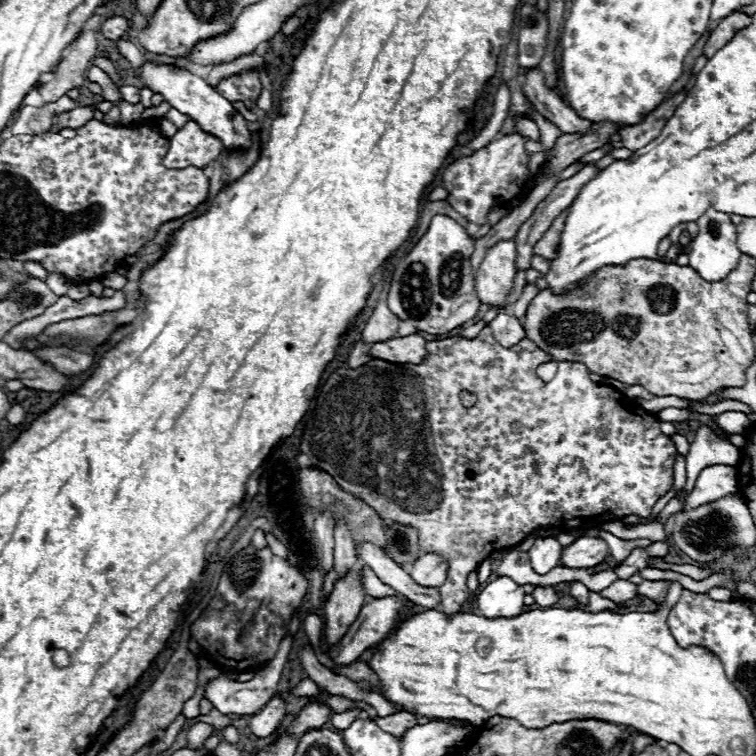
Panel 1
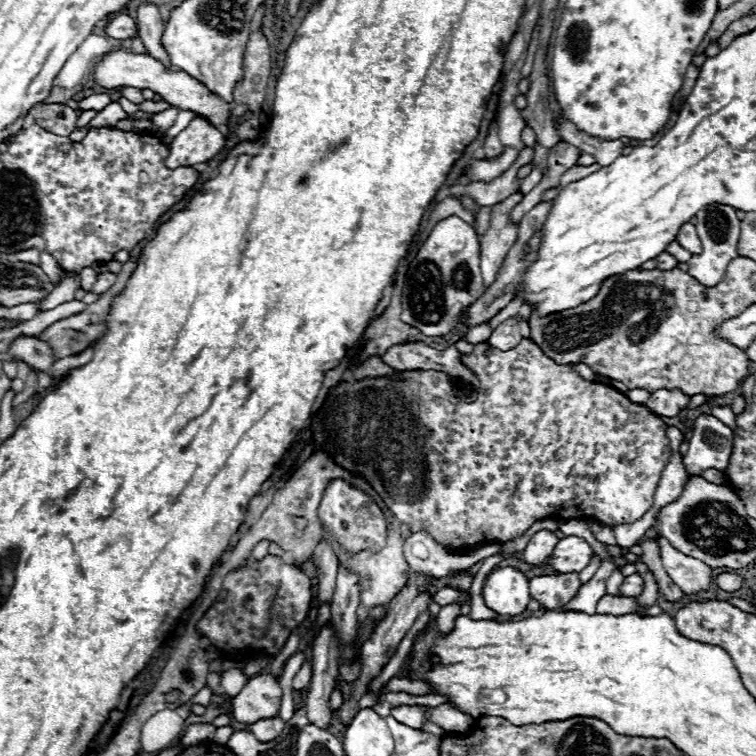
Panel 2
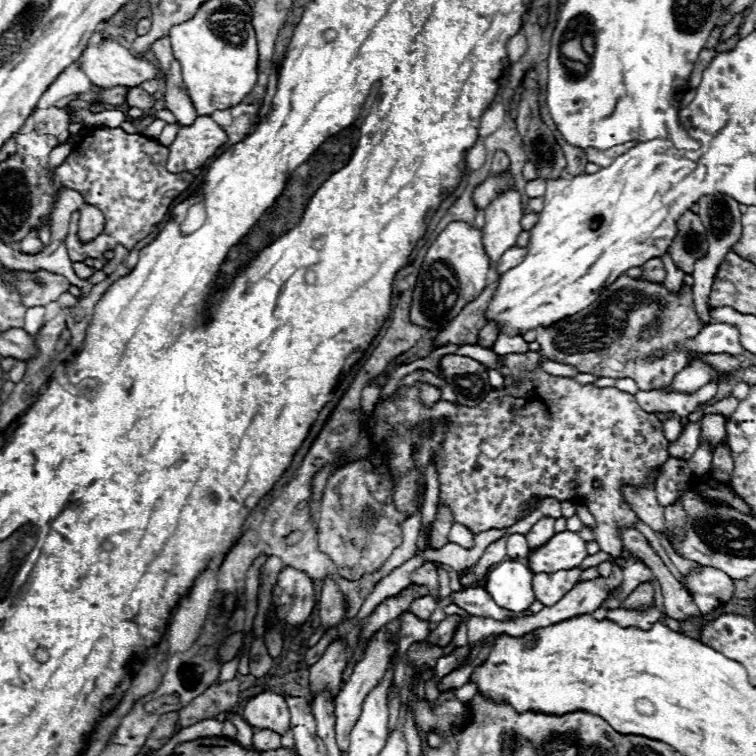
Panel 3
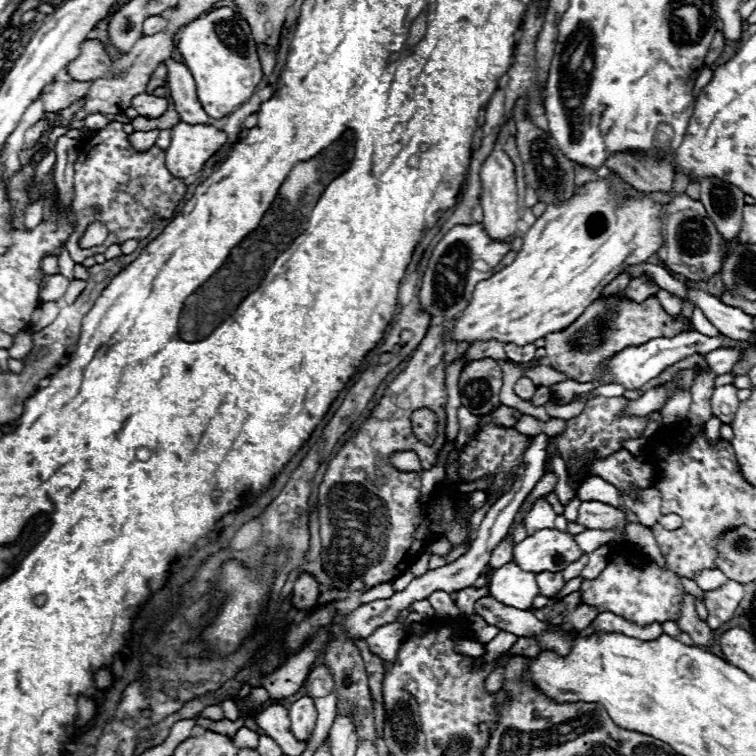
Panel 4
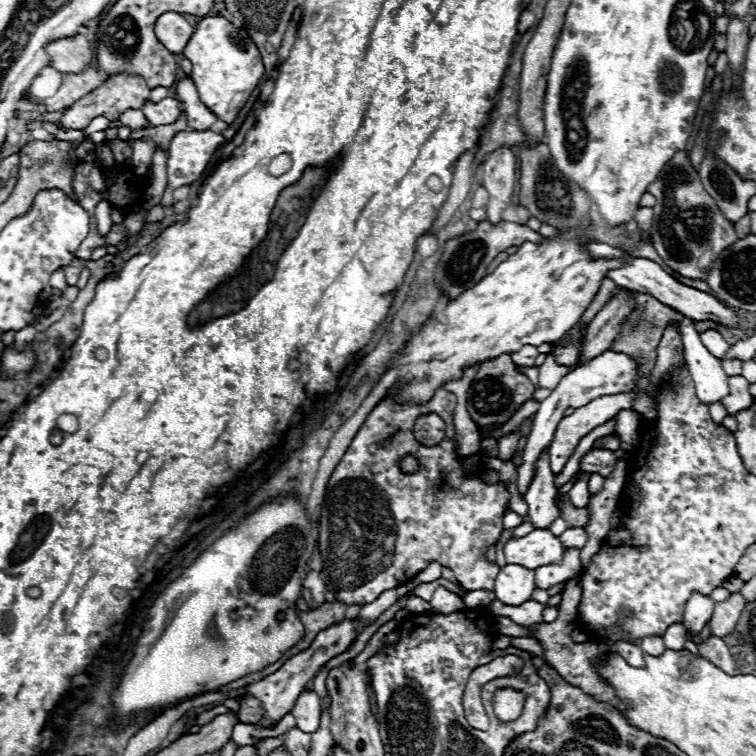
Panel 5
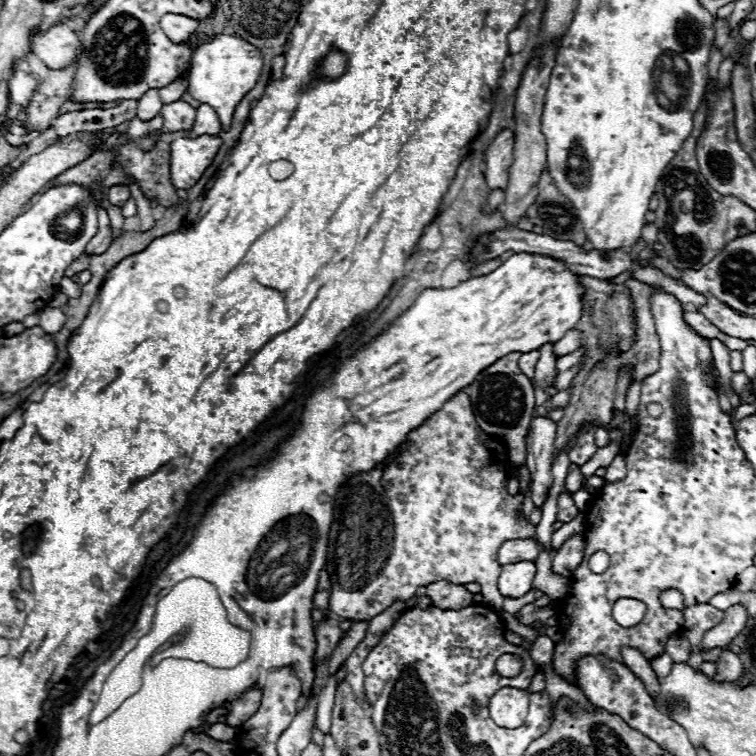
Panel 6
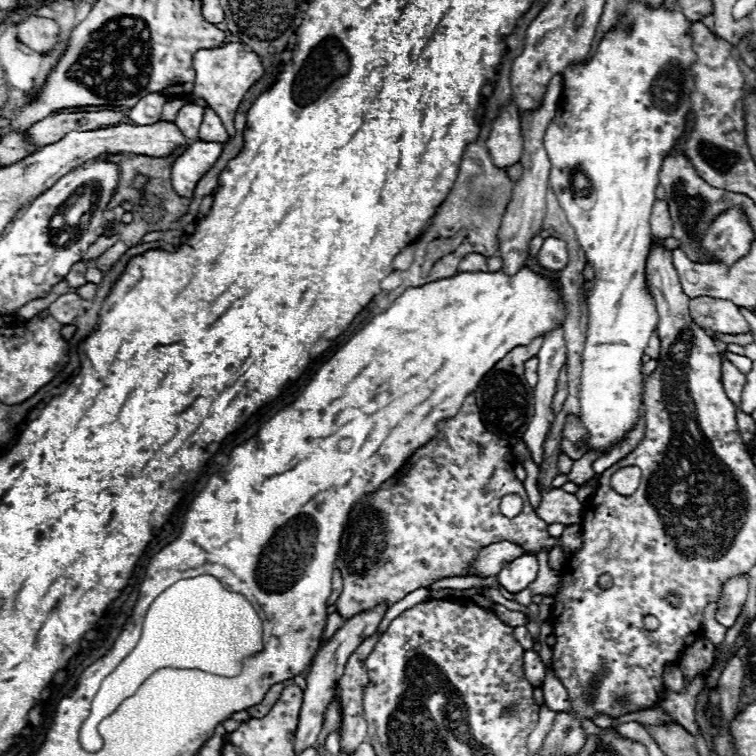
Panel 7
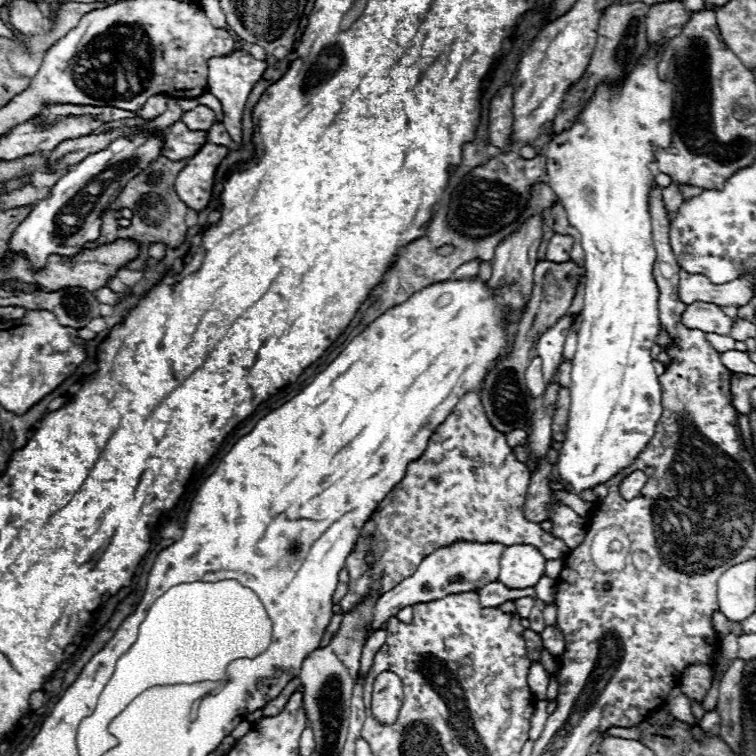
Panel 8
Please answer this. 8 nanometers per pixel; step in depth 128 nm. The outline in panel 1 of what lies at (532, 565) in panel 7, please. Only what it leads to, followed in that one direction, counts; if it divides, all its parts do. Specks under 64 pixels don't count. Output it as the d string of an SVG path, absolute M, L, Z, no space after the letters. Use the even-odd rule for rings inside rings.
M500 576L484 586L476 596L476 604L486 618L512 618L524 608L524 588L508 576Z

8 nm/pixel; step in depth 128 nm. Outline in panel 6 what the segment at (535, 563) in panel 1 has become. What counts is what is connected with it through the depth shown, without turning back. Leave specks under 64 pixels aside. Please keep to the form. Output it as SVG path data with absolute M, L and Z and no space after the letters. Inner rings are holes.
M536 414L526 434L526 466L532 476L530 496L536 506L544 504L544 494L552 484L552 452L556 440L556 422Z

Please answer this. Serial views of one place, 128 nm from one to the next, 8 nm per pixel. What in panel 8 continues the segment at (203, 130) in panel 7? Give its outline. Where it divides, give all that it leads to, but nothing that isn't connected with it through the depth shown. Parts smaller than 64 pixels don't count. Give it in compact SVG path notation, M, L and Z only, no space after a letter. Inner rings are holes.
M218 122L208 130L208 142L226 146L228 150L238 150L238 144L228 136L228 132L224 130L224 124L218 124Z

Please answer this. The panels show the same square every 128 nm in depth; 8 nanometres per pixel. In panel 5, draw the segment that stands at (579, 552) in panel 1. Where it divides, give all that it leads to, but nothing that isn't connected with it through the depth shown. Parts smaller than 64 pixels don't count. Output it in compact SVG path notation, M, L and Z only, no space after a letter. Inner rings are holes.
M534 530L522 538L510 538L504 544L506 562L524 564L524 568L556 564L562 552L564 552L564 546L550 530Z

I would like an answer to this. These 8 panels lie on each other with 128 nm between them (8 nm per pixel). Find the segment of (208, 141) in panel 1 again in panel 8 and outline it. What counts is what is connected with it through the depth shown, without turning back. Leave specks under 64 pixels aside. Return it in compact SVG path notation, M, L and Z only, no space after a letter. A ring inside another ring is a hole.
M208 142L200 148L196 156L188 160L186 168L176 178L176 192L180 200L188 204L188 208L200 212L210 204L216 168L226 156L228 156L226 146Z

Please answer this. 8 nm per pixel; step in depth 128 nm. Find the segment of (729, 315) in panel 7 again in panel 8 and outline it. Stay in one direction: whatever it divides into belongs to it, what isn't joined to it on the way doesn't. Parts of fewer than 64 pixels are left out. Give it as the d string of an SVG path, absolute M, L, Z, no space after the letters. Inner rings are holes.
M690 304L682 312L682 324L706 334L730 334L734 320L728 318L716 304Z

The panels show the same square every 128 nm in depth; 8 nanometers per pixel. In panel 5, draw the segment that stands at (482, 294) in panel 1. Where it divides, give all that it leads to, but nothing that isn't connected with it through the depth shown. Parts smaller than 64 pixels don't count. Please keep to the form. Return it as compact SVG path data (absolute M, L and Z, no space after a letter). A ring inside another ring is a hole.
M502 146L486 156L482 162L482 186L488 190L490 200L486 204L488 222L498 224L502 212L508 208L516 186L516 156L508 146Z

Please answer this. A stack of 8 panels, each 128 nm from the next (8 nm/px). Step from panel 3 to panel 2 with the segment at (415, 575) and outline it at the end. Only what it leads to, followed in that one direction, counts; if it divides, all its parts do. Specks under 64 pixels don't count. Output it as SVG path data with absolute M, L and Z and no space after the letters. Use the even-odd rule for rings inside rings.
M424 530L412 534L406 542L404 542L404 558L410 566L412 572L422 572L426 576L446 576L450 570L468 570L472 568L476 562L498 554L502 550L500 542L488 542L484 548L470 552L470 554L462 554L462 556L450 556L446 554L446 550Z

